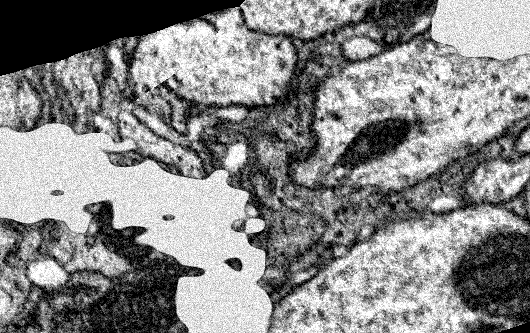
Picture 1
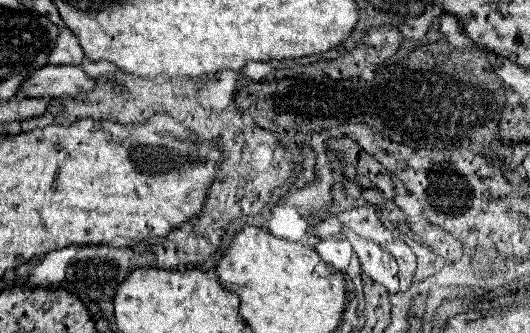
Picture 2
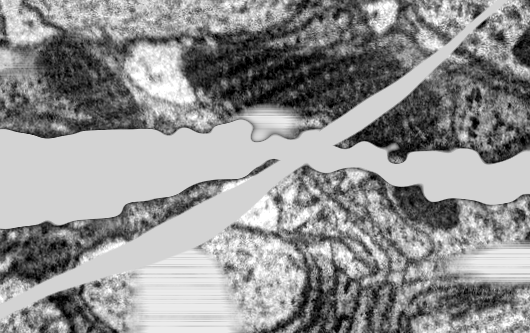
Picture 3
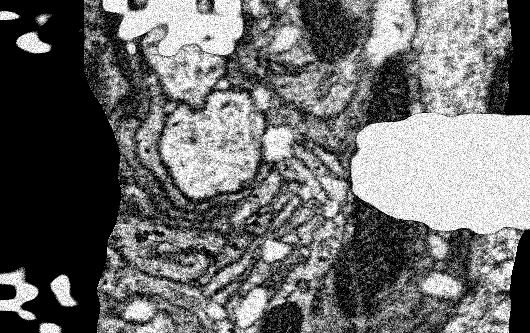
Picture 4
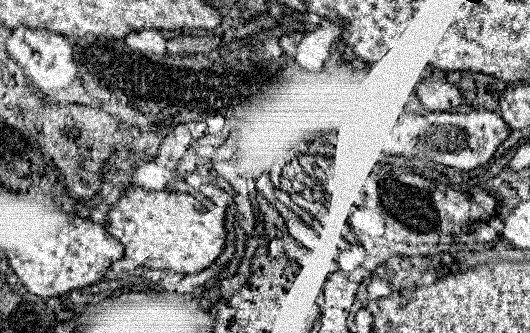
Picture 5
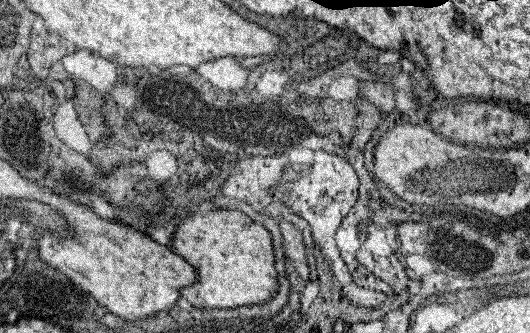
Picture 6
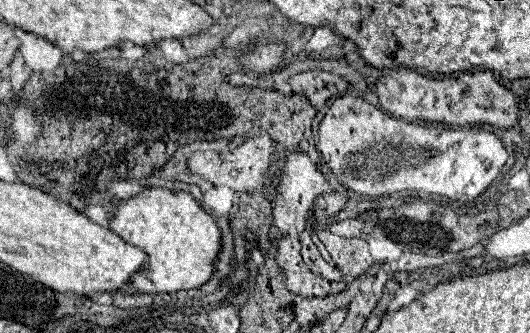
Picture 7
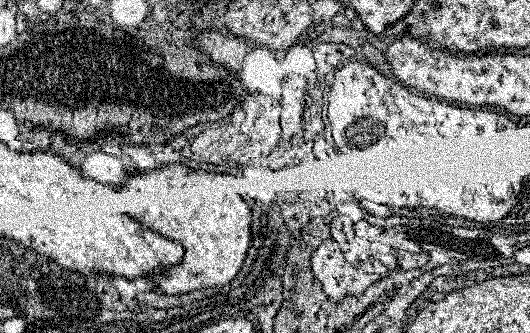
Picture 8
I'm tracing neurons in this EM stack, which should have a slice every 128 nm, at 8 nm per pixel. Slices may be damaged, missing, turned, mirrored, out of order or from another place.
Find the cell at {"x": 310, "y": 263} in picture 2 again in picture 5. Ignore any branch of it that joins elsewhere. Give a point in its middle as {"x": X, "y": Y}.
{"x": 165, "y": 232}

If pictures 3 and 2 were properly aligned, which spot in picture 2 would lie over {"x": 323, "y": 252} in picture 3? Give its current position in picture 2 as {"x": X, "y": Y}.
{"x": 343, "y": 258}

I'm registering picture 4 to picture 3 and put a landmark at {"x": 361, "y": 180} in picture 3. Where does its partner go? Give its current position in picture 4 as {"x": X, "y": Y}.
{"x": 304, "y": 268}

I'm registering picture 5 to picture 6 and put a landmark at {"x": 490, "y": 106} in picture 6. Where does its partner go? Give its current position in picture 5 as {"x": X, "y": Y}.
{"x": 447, "y": 74}

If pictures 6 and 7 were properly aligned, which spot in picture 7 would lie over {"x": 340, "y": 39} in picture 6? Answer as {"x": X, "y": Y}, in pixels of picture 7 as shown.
{"x": 291, "y": 20}

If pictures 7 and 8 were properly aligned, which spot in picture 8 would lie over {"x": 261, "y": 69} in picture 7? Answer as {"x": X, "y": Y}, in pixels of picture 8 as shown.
{"x": 275, "y": 35}

